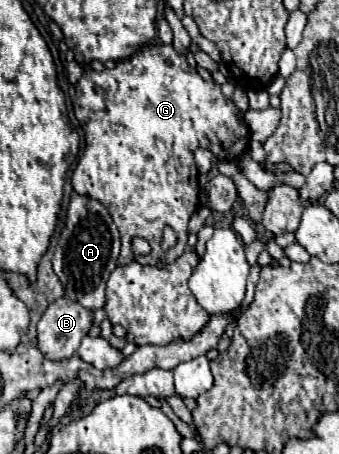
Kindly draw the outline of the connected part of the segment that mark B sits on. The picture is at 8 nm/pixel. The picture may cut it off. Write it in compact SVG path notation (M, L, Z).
M68 297L50 303L38 323L38 345L42 353L52 361L72 357L80 341L88 335L92 319L92 309L82 307L78 301L68 301Z

